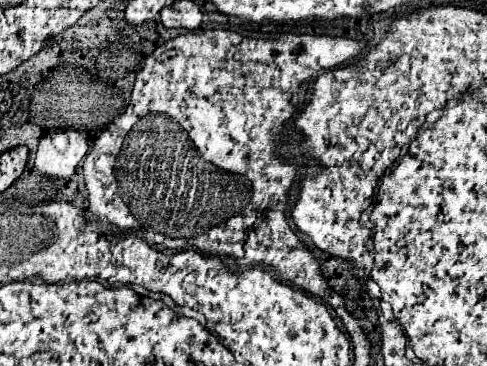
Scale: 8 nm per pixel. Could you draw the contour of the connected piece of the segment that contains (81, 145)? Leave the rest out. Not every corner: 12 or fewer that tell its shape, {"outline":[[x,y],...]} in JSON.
{"outline":[[78,130],[48,132],[36,170],[72,178],[88,150]]}

